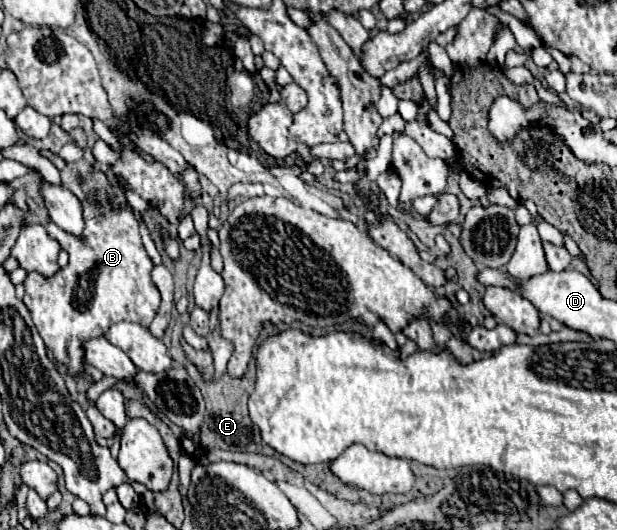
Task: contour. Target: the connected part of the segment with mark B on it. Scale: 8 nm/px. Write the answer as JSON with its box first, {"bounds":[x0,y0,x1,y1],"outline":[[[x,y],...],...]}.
{"bounds":[23,200,159,376],"outline":[[[83,200],[85,242],[57,228],[51,220],[47,232],[69,252],[69,264],[51,278],[31,272],[25,280],[23,302],[31,310],[33,324],[43,338],[53,362],[61,362],[71,376],[85,374],[83,342],[105,336],[121,320],[149,326],[159,308],[159,290],[151,282],[153,264],[139,234],[139,222],[129,208],[117,210],[111,204],[97,208]]]}

